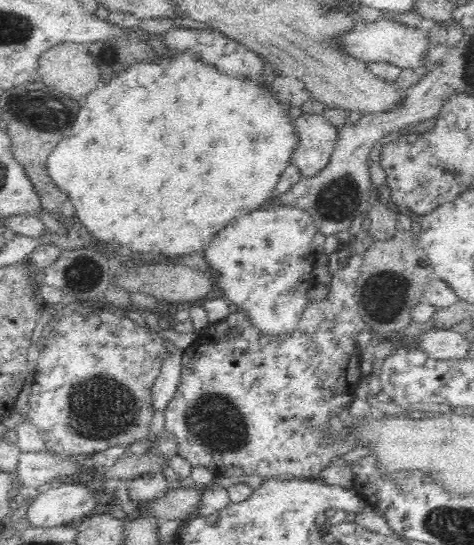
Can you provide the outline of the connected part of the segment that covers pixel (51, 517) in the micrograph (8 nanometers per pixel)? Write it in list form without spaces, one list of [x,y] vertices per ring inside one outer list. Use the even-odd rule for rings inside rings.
[[[72,484],[57,485],[38,490],[28,496],[23,508],[35,527],[55,527],[75,524],[89,515],[97,501],[89,487]]]

